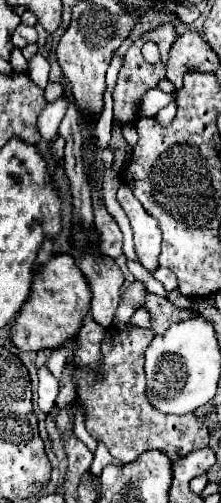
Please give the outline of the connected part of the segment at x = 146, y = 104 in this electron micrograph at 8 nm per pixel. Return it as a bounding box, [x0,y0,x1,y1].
[141,88,173,116]

